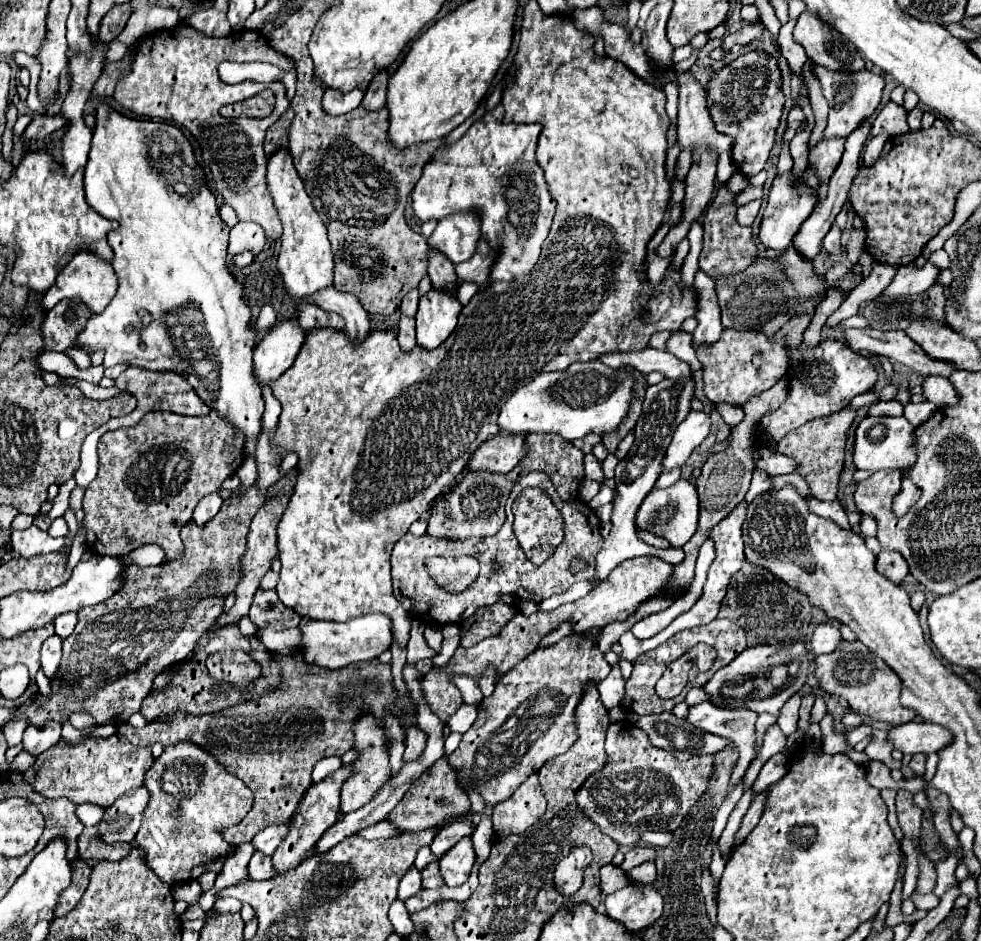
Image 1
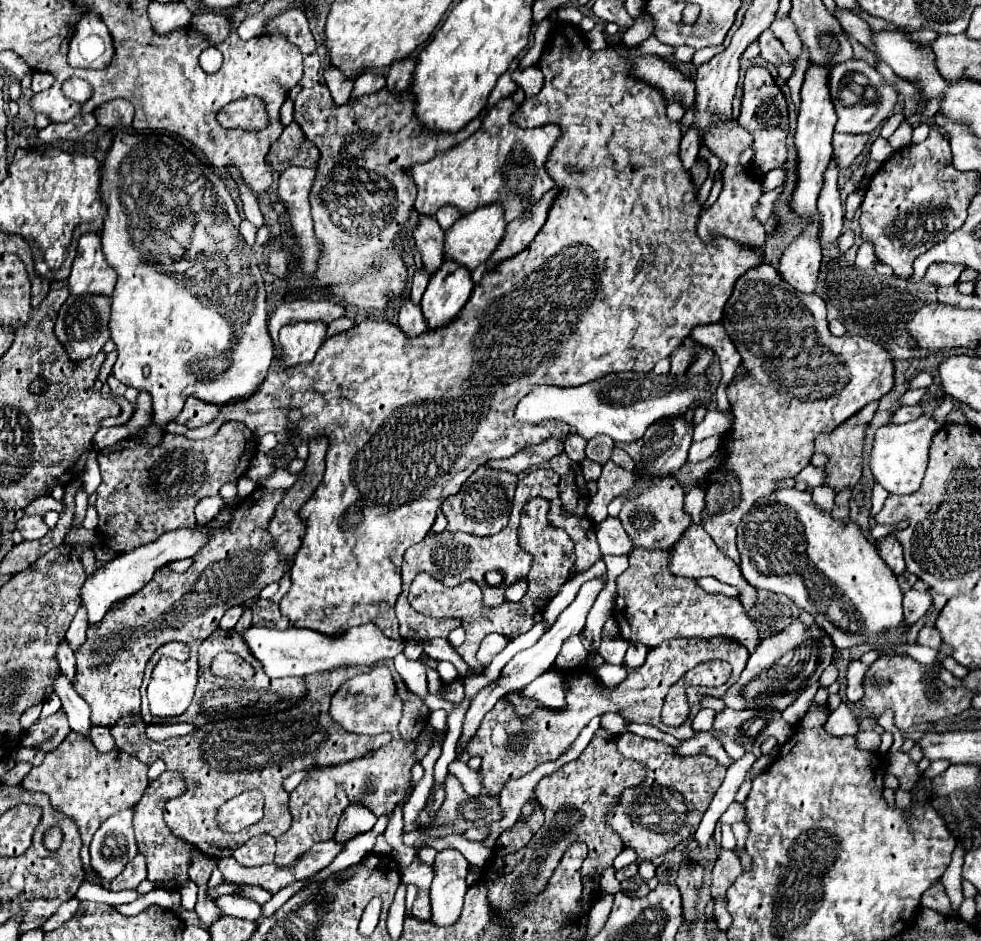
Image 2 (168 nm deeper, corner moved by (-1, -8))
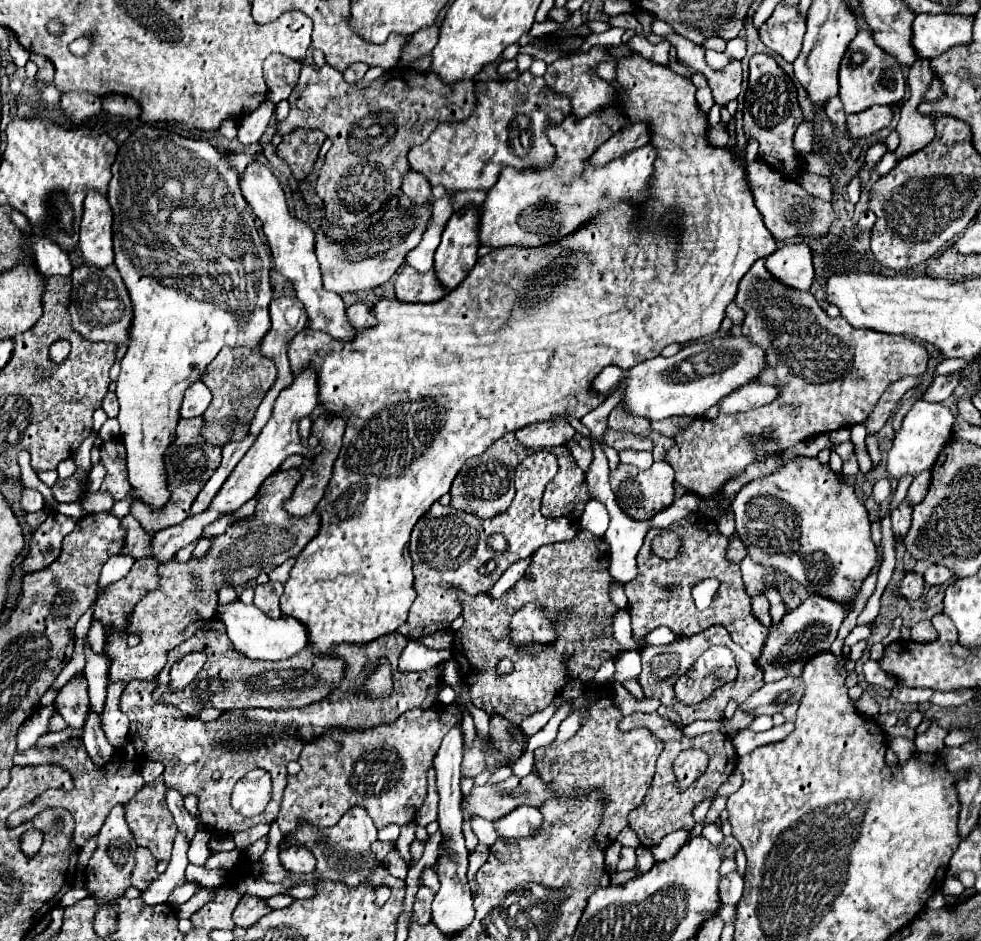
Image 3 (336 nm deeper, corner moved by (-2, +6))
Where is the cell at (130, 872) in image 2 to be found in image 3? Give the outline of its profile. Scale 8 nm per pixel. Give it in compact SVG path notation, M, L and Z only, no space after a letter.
M137 848L135 850L135 868L131 872L133 886L139 888L139 890L145 890L149 886L149 882L153 878L157 878L155 866L157 866L157 862L151 856L151 852L147 848Z

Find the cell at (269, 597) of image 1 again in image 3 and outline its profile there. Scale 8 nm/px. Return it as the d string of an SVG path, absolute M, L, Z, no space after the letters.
M267 582L261 586L255 586L255 606L267 616L279 618L281 616L281 608L279 608L281 594L283 594L283 584L279 582Z

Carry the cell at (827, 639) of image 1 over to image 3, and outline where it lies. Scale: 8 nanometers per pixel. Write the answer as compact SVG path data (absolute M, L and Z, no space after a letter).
M871 658L865 660L861 672L863 672L865 682L867 682L869 686L873 686L873 688L885 688L885 690L893 690L893 688L895 688L895 680L893 680L891 676L887 676L887 674L879 668L879 664L877 664L875 660L871 660Z

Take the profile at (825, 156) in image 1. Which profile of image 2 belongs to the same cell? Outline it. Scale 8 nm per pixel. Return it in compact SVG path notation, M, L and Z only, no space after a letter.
M834 134L834 152L838 158L840 168L848 168L854 158L862 152L866 142L870 140L870 134Z

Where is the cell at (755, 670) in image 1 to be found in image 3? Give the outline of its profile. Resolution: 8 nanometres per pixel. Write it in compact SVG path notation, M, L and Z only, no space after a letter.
M809 596L799 608L787 612L777 624L769 626L769 636L763 644L763 652L757 660L757 668L763 672L765 682L777 682L785 676L799 678L803 672L803 664L817 656L819 652L827 652L837 638L837 630L845 620L847 610L827 598Z

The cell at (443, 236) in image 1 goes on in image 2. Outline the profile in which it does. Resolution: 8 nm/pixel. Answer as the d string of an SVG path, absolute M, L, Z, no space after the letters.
M490 204L490 206L482 206L466 216L462 216L448 232L446 232L446 258L466 266L468 270L474 270L478 264L486 262L492 252L496 250L496 246L502 242L502 238L506 236L506 226L508 222L504 220L504 208L498 204Z

